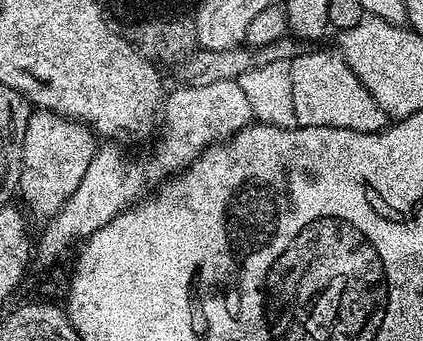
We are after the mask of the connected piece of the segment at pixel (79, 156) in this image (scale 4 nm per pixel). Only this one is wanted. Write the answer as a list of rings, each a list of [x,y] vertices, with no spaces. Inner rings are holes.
[[[36,108],[25,127],[23,170],[19,172],[18,192],[27,196],[26,212],[41,219],[54,216],[81,183],[96,150],[97,137],[90,125]]]

